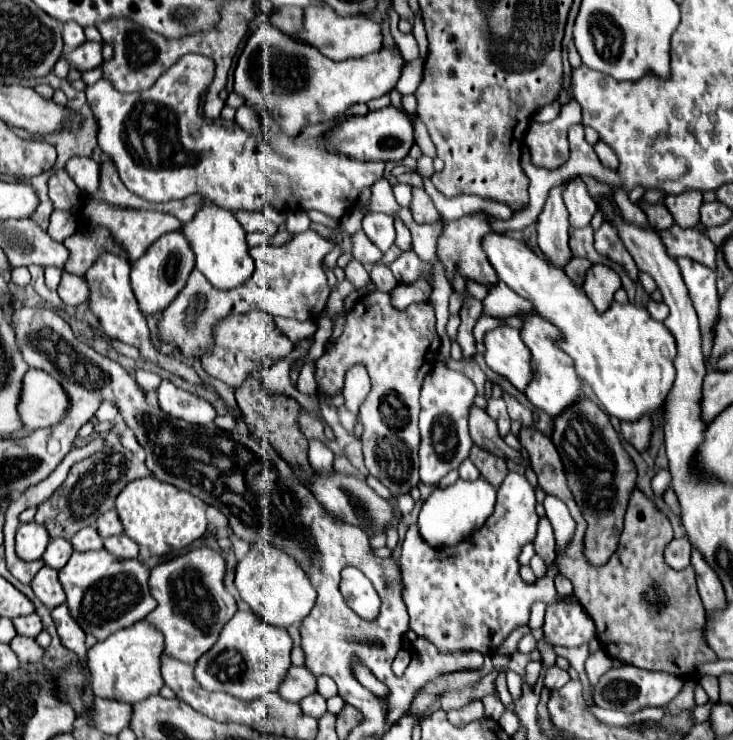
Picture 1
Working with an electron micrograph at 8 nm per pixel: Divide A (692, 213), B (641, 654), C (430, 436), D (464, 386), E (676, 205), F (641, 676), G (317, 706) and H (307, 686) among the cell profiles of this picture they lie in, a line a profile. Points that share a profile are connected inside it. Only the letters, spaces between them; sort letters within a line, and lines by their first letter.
A E
B
C D
F
G
H

